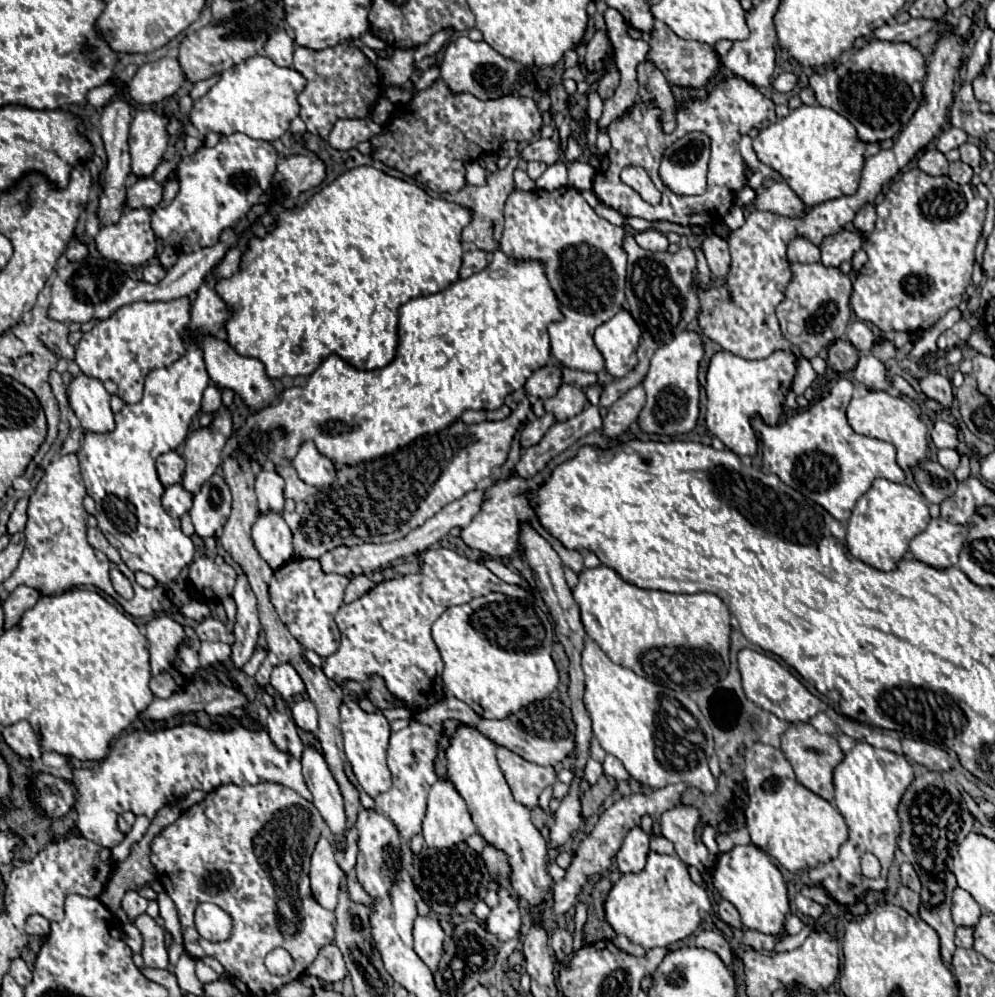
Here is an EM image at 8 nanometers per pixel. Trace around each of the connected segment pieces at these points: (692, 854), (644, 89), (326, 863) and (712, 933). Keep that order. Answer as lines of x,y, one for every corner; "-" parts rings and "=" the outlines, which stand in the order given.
678,803
674,809
668,809
660,817
660,831
662,835
674,843
674,849
678,857
686,865
694,865
698,869
704,869
704,863
708,861
708,849
702,843
696,843
694,829
700,821
700,813
692,805
=
650,61
638,63
638,83
640,83
640,99
642,101
656,101
664,115
662,115
662,127
666,133
670,133
676,125
674,121
674,97
670,91
670,85
666,77
654,67
=
320,837
320,841
316,843
316,849
312,853
312,869
310,869
314,899
322,907
334,911
342,879
344,879
344,871
336,863
330,841
326,837
=
703,930
696,935
696,947
704,947
714,951
728,967
732,965
732,953
730,953
730,945
724,939
724,935
719,930

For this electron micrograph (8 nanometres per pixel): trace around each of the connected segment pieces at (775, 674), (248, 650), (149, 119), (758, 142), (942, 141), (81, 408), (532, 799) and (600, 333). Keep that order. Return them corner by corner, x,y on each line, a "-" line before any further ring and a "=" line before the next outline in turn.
754,649
738,651
738,669
742,675
742,689
746,697
760,705
762,709
774,713
778,719
796,723
796,721
810,721
816,713
826,711
826,703
822,703
816,695
812,695
786,667
782,667
776,659
758,653
=
240,573
236,579
232,599
236,601
236,607
238,607
236,625
234,625
232,663
236,669
242,669
242,665
252,657
252,653
256,649
256,639
258,639
258,631
260,631
256,597
254,597
244,573
=
140,109
130,125
130,155
132,171
138,177
148,177
160,163
168,147
168,125
170,117
156,109
=
800,105
784,119
760,131
760,135
754,139
758,159
778,171
788,187
808,207
842,195
852,195
858,189
864,167
864,149
866,143
858,139
854,125
822,105
=
948,127
946,131
942,131
940,135
938,135
938,139
936,139
936,147
942,151
942,153
948,153
950,149
956,149
956,147
960,147
960,143
964,143
962,139
958,139
956,137
956,131
950,131
952,127
=
78,375
70,391
70,407
80,419
80,425
92,433
110,433
114,429
114,413
110,409
110,395
98,379
=
497,747
497,760
512,795
518,803
526,807
538,805
540,793
557,780
553,767
540,767
512,753
505,747
=
624,309
594,331
594,345
602,353
606,371
612,377
624,377
630,369
634,369
638,363
636,349
640,345
640,335
638,323

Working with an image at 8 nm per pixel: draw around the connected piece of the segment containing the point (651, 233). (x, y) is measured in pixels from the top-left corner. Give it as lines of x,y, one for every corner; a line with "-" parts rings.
648,229
648,231
642,231
642,233
634,233
634,239
636,239
636,243
642,249
648,249
648,251
666,251
668,249
666,235
660,233
660,231
656,231
656,229

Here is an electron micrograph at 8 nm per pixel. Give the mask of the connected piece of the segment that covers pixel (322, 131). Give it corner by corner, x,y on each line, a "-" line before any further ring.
350,41
322,51
296,47
292,67
308,79
308,85
298,95
300,117
306,123
308,131
312,135
320,135
322,139
328,137
334,121
340,117
350,115
364,119
370,113
370,107
378,101
382,91
374,63
358,47
350,45

